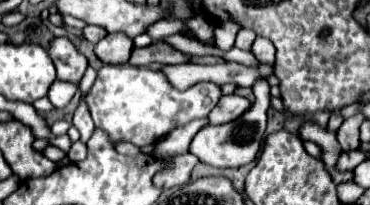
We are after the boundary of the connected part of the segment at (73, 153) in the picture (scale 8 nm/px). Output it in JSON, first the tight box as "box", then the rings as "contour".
{"box":[67,141,87,163],"contour":[[[81,141],[72,144],[67,157],[73,163],[80,162],[87,157],[87,147]]]}

